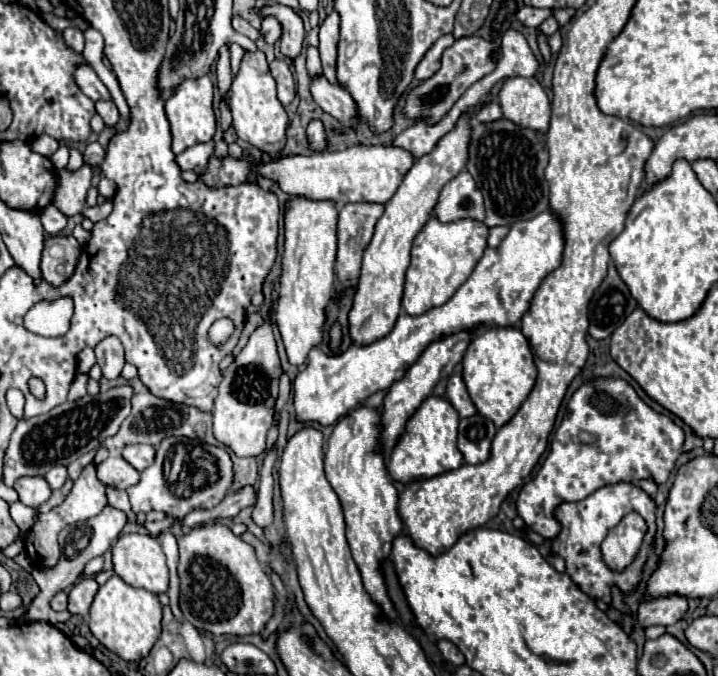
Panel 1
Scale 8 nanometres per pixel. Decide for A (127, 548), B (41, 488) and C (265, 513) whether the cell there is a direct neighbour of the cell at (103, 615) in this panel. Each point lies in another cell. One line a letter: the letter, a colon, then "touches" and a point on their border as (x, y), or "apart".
A: touches (135, 586)
B: apart
C: apart

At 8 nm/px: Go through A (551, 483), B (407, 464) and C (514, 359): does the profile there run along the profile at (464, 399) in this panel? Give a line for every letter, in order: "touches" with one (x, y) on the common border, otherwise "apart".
A: apart
B: touches (452, 405)
C: touches (468, 392)

